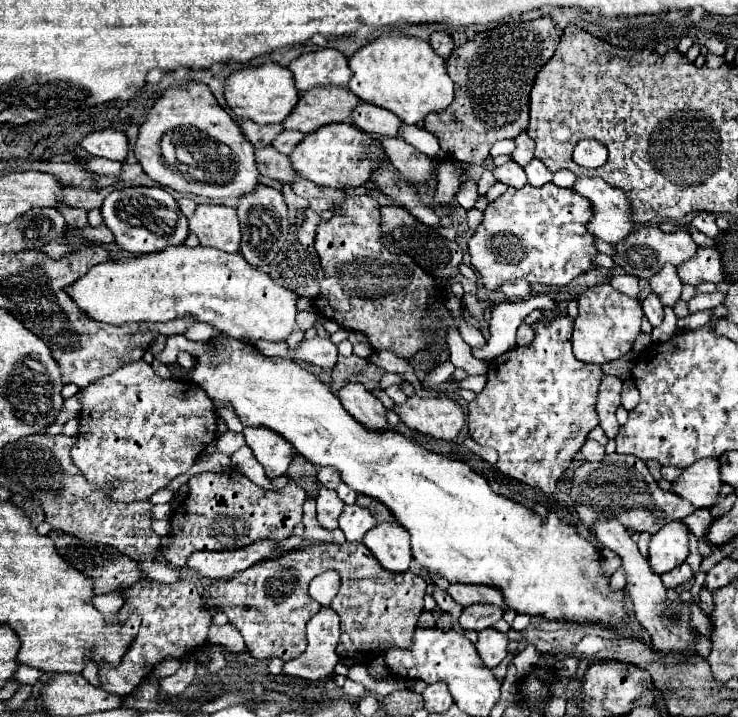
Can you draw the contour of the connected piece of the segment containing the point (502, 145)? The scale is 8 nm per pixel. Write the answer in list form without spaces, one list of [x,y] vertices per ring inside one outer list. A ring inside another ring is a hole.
[[[501,140],[497,144],[493,144],[491,148],[491,156],[499,156],[499,154],[511,154],[515,150],[515,140]]]

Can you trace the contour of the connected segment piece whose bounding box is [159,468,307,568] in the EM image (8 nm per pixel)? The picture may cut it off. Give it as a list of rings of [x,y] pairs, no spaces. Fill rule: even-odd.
[[[235,468],[195,474],[189,478],[187,498],[171,518],[173,530],[167,534],[169,546],[161,546],[159,552],[171,566],[183,568],[193,552],[241,548],[261,538],[289,538],[303,518],[305,496],[299,484],[287,484],[283,490],[265,490],[251,484],[251,480],[235,472]]]

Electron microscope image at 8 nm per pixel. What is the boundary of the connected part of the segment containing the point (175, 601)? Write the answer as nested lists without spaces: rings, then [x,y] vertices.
[[[141,580],[131,588],[123,590],[125,604],[119,616],[129,618],[137,614],[141,618],[139,634],[133,638],[119,666],[99,664],[99,684],[103,690],[113,694],[129,694],[141,680],[145,680],[153,668],[167,656],[185,658],[193,650],[201,648],[207,642],[207,632],[211,626],[211,610],[205,606],[205,598],[199,594],[197,586],[191,580],[177,580],[163,584],[157,580]]]

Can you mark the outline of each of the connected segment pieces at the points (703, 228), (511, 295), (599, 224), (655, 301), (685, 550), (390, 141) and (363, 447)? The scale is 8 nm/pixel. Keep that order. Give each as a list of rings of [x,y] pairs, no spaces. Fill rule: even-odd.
[[[697,212],[695,218],[691,220],[691,226],[695,226],[699,232],[703,232],[709,238],[719,236],[719,230],[715,226],[715,214],[711,214],[711,212]]]
[[[517,280],[517,282],[507,282],[507,284],[503,284],[501,286],[503,288],[503,294],[509,298],[509,300],[521,300],[521,298],[525,298],[525,296],[529,296],[531,294],[531,286],[529,284],[525,284],[523,280]]]
[[[577,178],[573,190],[591,200],[595,216],[587,228],[599,240],[615,246],[637,230],[637,224],[631,220],[631,200],[621,188],[615,188],[601,178]]]
[[[649,294],[649,296],[641,302],[641,306],[643,306],[643,312],[645,312],[647,320],[651,322],[651,326],[653,326],[653,328],[659,326],[661,320],[663,320],[663,304],[661,304],[659,296],[657,296],[657,294]]]
[[[681,520],[665,524],[649,544],[649,564],[657,574],[665,574],[689,556],[689,528]]]
[[[381,138],[381,146],[385,148],[391,164],[405,176],[407,182],[423,184],[435,176],[433,160],[407,144],[403,138]]]
[[[183,334],[179,336],[169,336],[167,338],[167,344],[165,344],[165,350],[161,354],[157,354],[155,358],[159,362],[165,362],[165,360],[177,360],[177,354],[183,350],[183,344],[185,344],[185,352],[191,352],[195,356],[195,370],[193,370],[193,382],[197,382],[213,402],[229,402],[233,404],[239,420],[243,422],[243,426],[265,426],[265,428],[271,428],[275,430],[277,434],[281,434],[285,440],[289,440],[295,450],[299,454],[303,454],[307,460],[311,460],[313,464],[317,466],[331,466],[335,470],[339,470],[341,474],[341,480],[353,488],[355,492],[359,494],[367,494],[371,498],[377,498],[381,500],[393,514],[395,518],[401,522],[401,526],[405,526],[411,534],[411,552],[413,552],[413,558],[429,572],[435,572],[443,578],[447,578],[451,584],[455,582],[463,582],[463,584],[487,584],[487,586],[497,586],[497,588],[505,588],[503,594],[505,594],[505,600],[507,600],[507,606],[513,608],[515,612],[519,614],[543,614],[545,618],[549,620],[573,620],[573,622],[603,622],[607,626],[613,626],[613,628],[621,628],[625,624],[623,616],[625,616],[625,606],[623,606],[623,592],[611,592],[609,590],[609,580],[601,574],[601,554],[599,550],[587,542],[575,526],[569,526],[565,524],[555,512],[549,512],[547,518],[543,520],[537,512],[533,512],[531,508],[527,508],[525,504],[521,502],[515,502],[503,494],[497,494],[491,490],[487,478],[483,478],[481,474],[477,474],[475,470],[471,470],[465,462],[461,460],[451,460],[447,456],[441,456],[441,454],[435,454],[435,452],[429,452],[425,450],[423,446],[419,446],[417,442],[405,438],[401,432],[395,432],[395,430],[387,430],[387,432],[381,432],[381,430],[369,430],[367,426],[363,426],[361,422],[357,422],[339,402],[339,398],[329,390],[329,386],[325,382],[321,382],[315,374],[311,374],[307,368],[295,364],[293,360],[285,360],[285,358],[269,358],[269,356],[263,356],[259,350],[255,350],[255,346],[249,346],[241,340],[233,340],[229,336],[219,336],[219,338],[211,338],[207,342],[191,342],[191,340],[185,340]]]

